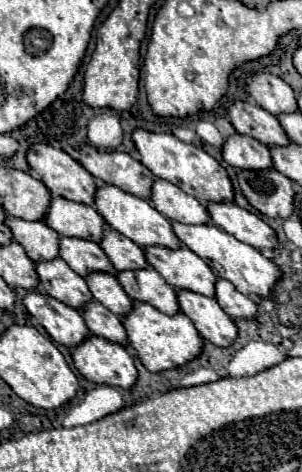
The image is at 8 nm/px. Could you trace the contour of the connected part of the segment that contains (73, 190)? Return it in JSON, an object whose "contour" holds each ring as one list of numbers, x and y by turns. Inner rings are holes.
{"contour":[[32,145,28,151,30,167,40,175,54,197,94,205,96,179,66,151,50,145]]}

